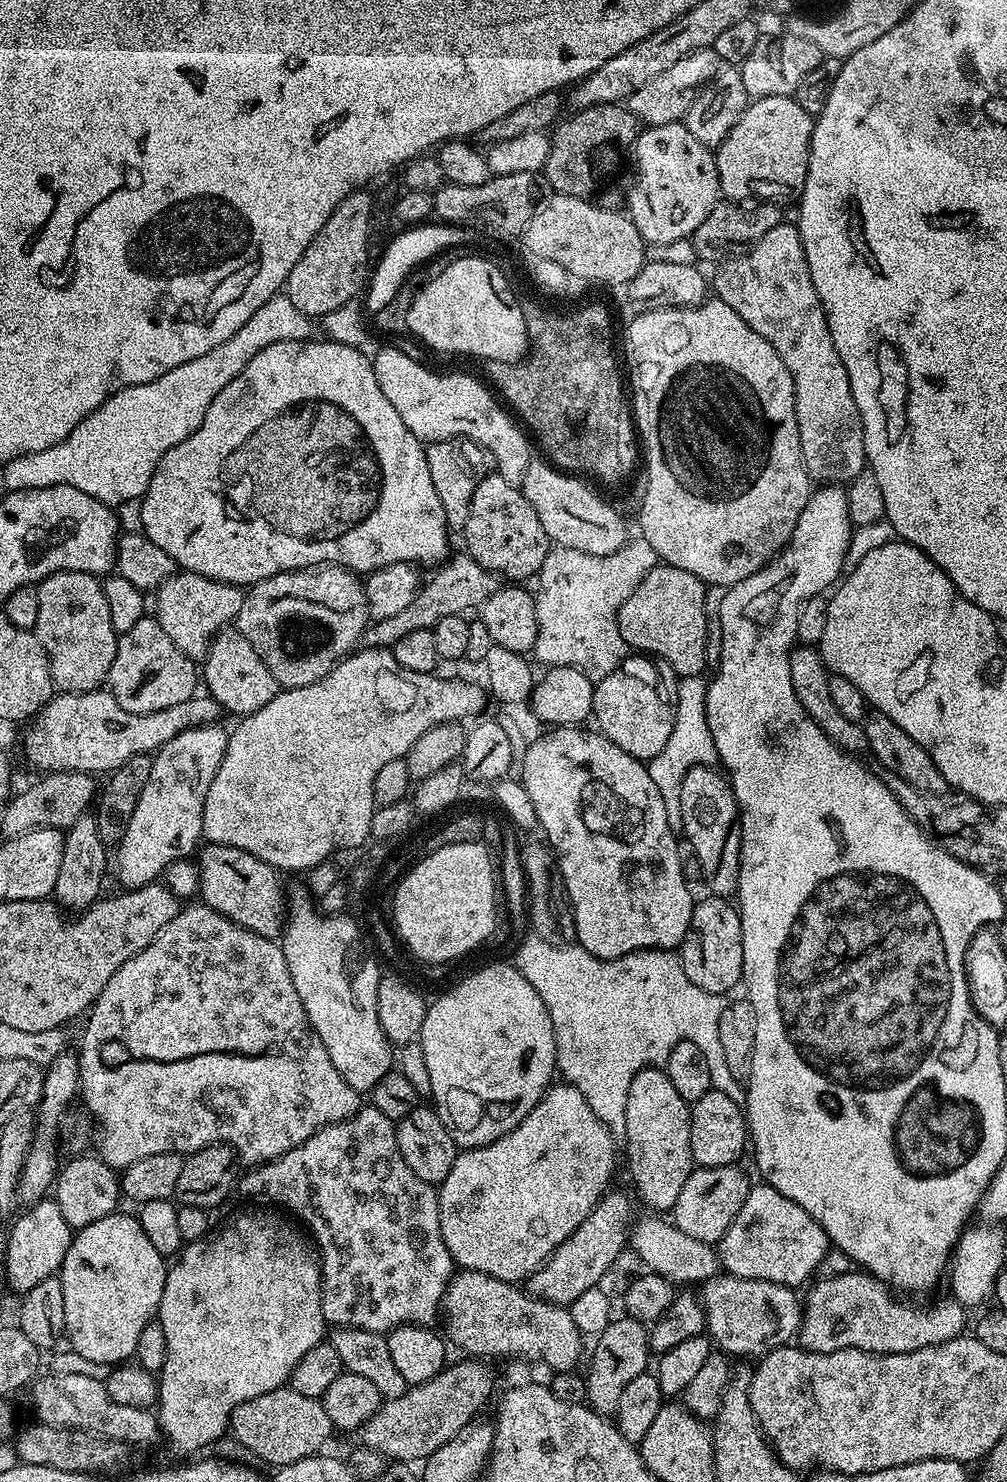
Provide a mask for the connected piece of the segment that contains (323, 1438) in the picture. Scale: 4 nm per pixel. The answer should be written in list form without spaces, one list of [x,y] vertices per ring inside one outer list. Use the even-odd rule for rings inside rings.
[[[285,1386],[270,1390],[258,1398],[250,1398],[250,1402],[242,1402],[242,1406],[234,1410],[230,1432],[243,1448],[256,1455],[257,1461],[265,1460],[271,1466],[279,1466],[317,1455],[323,1449],[320,1447],[334,1434],[334,1427],[320,1400],[306,1398],[306,1394],[298,1394],[291,1386]]]

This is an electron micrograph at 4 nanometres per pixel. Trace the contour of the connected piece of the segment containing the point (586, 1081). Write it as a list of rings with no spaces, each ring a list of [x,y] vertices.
[[[535,934],[525,935],[520,941],[514,963],[522,978],[526,978],[526,982],[538,990],[550,1014],[559,1075],[584,1095],[590,1110],[594,1110],[594,1114],[612,1131],[613,1136],[624,1136],[626,1094],[630,1094],[630,1082],[634,1082],[634,1074],[644,1068],[664,1065],[670,1058],[670,1050],[674,1050],[680,1040],[696,1041],[698,1050],[705,1052],[714,1061],[715,1091],[729,1094],[739,1093],[739,1088],[741,1091],[741,1081],[730,1074],[718,1039],[718,1018],[722,1018],[725,997],[715,996],[694,986],[694,982],[686,978],[686,970],[675,951],[644,948],[641,952],[631,952],[622,958],[603,960],[572,942],[552,944]]]

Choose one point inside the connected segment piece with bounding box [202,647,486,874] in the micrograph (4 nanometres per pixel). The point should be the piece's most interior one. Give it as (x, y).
(295, 786)

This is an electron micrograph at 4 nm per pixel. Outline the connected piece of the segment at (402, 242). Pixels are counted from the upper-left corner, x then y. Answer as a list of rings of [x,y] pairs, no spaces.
[[[426,222],[422,225],[413,225],[403,229],[394,240],[385,248],[377,266],[373,267],[364,292],[365,309],[374,314],[382,310],[394,298],[405,278],[417,268],[445,250],[455,249],[460,244],[470,244],[480,234],[477,229],[467,228],[464,225],[446,225],[442,222]]]

